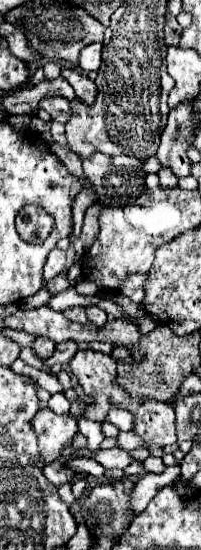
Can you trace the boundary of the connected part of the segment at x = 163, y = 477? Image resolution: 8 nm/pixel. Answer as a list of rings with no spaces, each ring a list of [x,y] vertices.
[[[167,467],[163,473],[155,475],[155,473],[145,473],[143,477],[139,477],[135,481],[135,487],[131,491],[131,513],[133,517],[141,515],[145,511],[145,507],[149,505],[149,501],[157,495],[159,489],[163,489],[169,483],[175,483],[181,477],[181,467]]]

